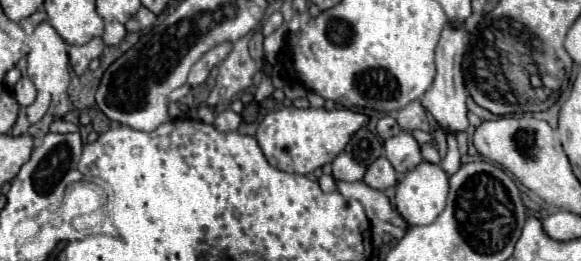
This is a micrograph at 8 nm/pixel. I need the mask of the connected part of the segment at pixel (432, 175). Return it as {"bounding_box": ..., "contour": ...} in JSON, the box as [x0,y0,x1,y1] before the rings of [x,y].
{"bounding_box":[394,162,448,226],"contour":[[[430,162],[418,164],[396,186],[394,206],[408,226],[432,224],[446,206],[448,174]]]}

